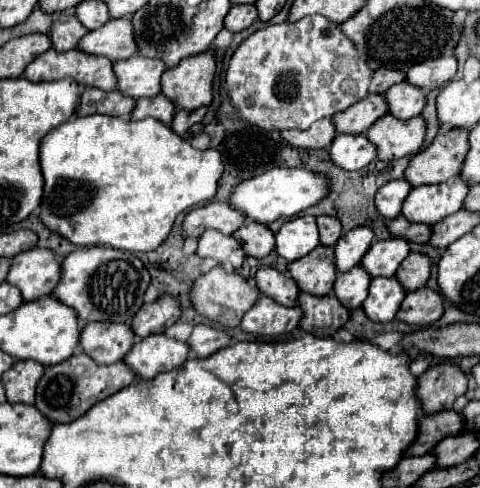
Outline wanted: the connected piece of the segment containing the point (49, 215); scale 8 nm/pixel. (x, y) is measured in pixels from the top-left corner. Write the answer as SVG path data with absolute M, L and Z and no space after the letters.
M88 115L88 117L76 117L70 119L66 123L62 123L60 127L56 127L54 131L50 131L40 147L40 163L42 163L42 175L44 175L44 195L42 195L42 209L40 209L40 219L46 223L46 227L50 227L52 231L60 233L62 237L66 237L68 241L72 241L74 245L84 245L84 247L92 247L92 245L110 245L114 249L124 249L124 251L154 251L156 247L160 247L160 243L164 243L164 239L168 237L168 233L174 227L176 217L194 207L200 205L204 201L210 201L216 195L218 189L218 181L224 173L224 163L222 157L216 149L206 149L206 151L198 151L190 145L190 139L180 137L178 133L172 131L172 127L160 123L154 117L142 119L142 121L130 121L130 119L122 119L122 117L110 117L110 115Z

